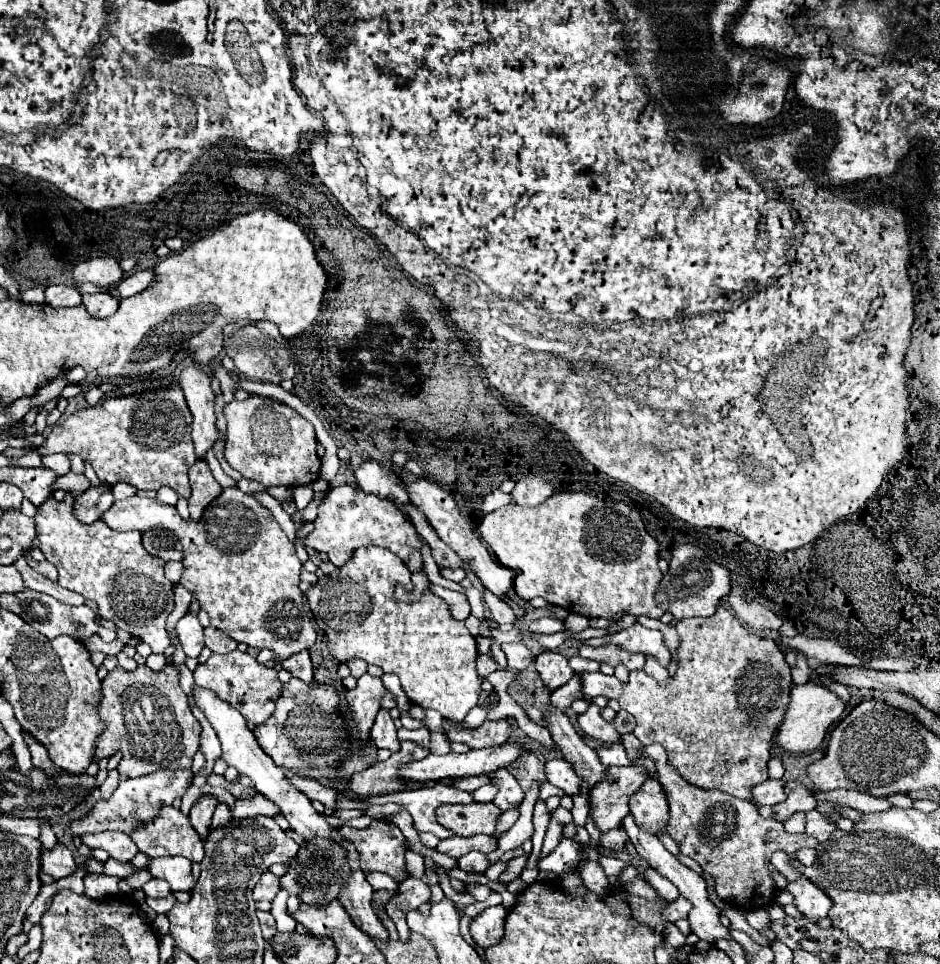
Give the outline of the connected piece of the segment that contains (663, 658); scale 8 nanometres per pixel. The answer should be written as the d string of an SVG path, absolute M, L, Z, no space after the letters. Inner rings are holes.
M635 623L633 627L627 627L625 631L619 631L615 635L608 635L600 638L591 638L582 641L583 644L599 647L613 643L619 645L621 649L629 651L629 653L643 653L643 655L651 655L655 657L665 669L671 663L671 655L663 645L663 635L661 631L651 631L641 627L639 623Z

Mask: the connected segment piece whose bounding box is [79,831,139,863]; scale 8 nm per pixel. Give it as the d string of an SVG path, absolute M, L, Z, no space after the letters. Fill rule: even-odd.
M105 831L105 833L97 833L97 835L79 835L81 843L95 849L105 849L109 853L109 857L121 861L121 863L129 863L137 853L137 845L133 843L133 839L129 835L123 835L119 831Z

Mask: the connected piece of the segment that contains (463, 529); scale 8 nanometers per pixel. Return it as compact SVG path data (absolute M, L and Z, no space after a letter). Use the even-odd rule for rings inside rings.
M401 469L401 479L403 479L403 483L405 483L407 491L409 491L411 503L417 505L417 507L425 513L427 521L433 525L433 529L437 531L437 535L439 535L465 563L471 565L473 573L481 579L481 583L483 583L489 591L493 591L497 597L503 597L503 595L507 593L507 589L511 587L511 583L513 583L513 573L511 573L511 569L505 569L503 565L499 565L499 561L497 561L495 557L491 557L491 553L487 551L487 547L479 541L479 537L477 537L477 533L475 533L471 521L461 515L461 511L459 511L459 507L455 505L453 497L447 495L443 489L439 489L439 485L435 485L433 481L425 481L425 479L421 479L421 477L413 477L411 473L405 473L403 469Z

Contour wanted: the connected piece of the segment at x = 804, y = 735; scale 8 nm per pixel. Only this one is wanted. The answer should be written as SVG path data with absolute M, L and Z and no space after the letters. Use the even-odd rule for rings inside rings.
M809 681L805 685L793 685L791 701L787 705L785 717L779 725L773 741L777 747L781 747L783 751L787 751L791 755L811 753L821 747L827 729L843 715L843 711L845 711L845 703L835 693L831 693L827 687L817 685L813 681Z

